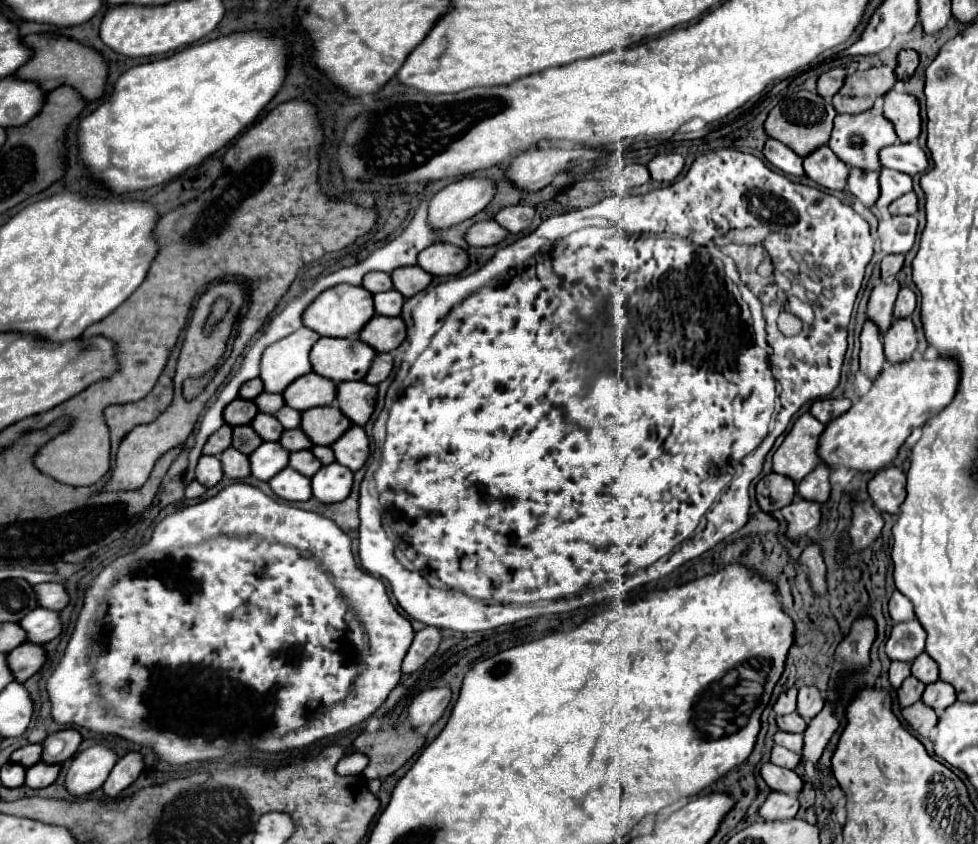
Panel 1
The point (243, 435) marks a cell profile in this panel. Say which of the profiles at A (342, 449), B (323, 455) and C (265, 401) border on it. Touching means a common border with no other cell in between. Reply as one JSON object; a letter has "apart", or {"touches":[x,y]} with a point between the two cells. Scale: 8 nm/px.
{"A":"apart","B":"apart","C":"apart"}

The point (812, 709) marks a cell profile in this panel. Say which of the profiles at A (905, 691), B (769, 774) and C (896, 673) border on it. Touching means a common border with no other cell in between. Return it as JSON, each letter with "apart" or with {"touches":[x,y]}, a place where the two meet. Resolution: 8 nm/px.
{"A":"apart","B":"apart","C":"apart"}

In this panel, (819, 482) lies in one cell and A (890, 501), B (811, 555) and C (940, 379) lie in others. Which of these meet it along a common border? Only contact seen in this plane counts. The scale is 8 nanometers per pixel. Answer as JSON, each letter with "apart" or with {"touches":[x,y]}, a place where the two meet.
{"A":"apart","B":"apart","C":{"touches":[826,464]}}

